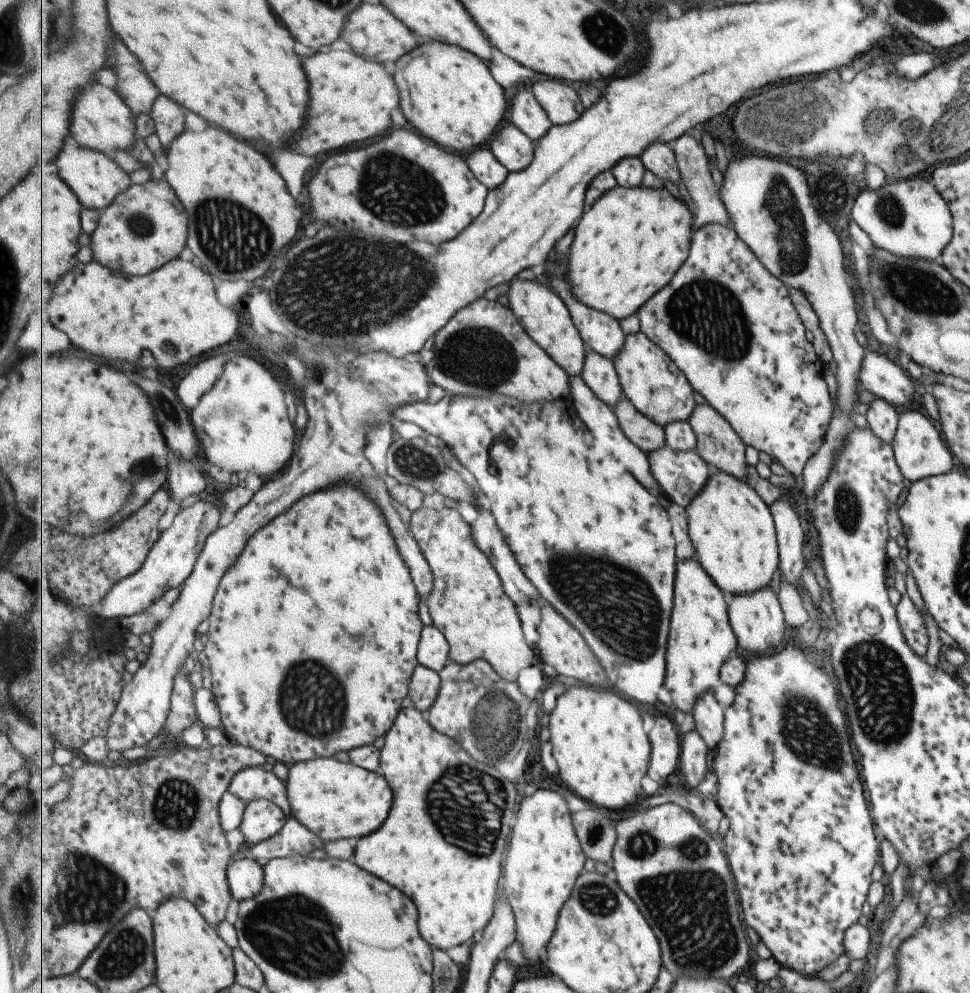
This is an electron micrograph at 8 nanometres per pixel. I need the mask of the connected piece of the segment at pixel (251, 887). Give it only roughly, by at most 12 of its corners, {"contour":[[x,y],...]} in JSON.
{"contour":[[234,860],[228,880],[234,899],[246,901],[263,890],[265,868]]}

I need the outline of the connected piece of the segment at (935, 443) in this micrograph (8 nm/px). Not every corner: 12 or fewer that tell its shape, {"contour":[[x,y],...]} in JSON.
{"contour":[[917,410],[898,414],[890,446],[907,483],[953,468],[946,444]]}

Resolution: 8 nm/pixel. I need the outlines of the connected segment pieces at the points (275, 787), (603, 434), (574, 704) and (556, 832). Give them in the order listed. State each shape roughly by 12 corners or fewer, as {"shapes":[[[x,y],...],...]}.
{"shapes":[[[243,768],[228,791],[245,804],[273,801],[291,815],[285,782],[265,768]],[[570,375],[570,398],[586,425],[647,486],[658,486],[618,416],[585,379]],[[573,686],[546,722],[567,789],[639,804],[652,744],[631,700]],[[527,796],[503,888],[543,964],[587,855],[567,800]]]}

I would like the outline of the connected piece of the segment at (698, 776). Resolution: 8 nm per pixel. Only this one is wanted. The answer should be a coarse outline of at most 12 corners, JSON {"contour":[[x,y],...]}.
{"contour":[[696,728],[685,734],[680,764],[694,789],[705,778],[709,746]]}

